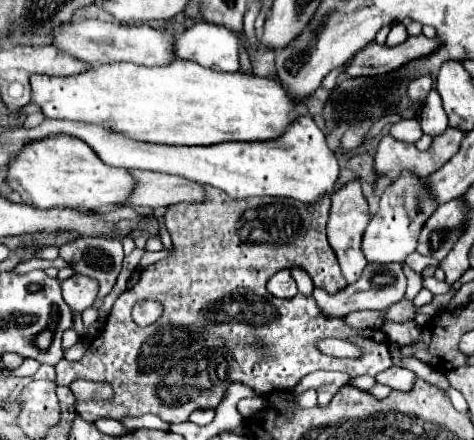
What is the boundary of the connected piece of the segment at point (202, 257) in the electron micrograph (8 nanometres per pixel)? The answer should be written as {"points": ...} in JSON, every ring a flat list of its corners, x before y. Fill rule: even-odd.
{"points":[[206,185,204,189,208,201,178,203,164,211,164,221,172,237,174,251,168,257,148,265,142,271,142,279,138,279,138,283,132,289,128,289,116,299,102,327,100,337,94,337,90,341,80,361,62,359,56,365,58,385,70,385,76,379,90,379,90,381,110,381,110,385,114,387,114,397,110,401,96,401,90,405,76,403,78,415,86,417,86,421,94,423,104,417,120,421,124,417,140,417,146,413,158,415,166,423,170,423,170,415,180,417,180,421,184,421,194,409,216,409,218,403,222,401,220,397,224,391,222,387,224,383,246,383,256,393,280,393,280,391,292,391,304,375,318,369,340,371,350,375,350,379,354,379,358,375,374,377,376,367,386,367,388,363,392,363,392,357,384,343,384,333,380,329,374,331,350,329,344,323,344,317,322,315,314,297,306,297,306,309,272,309,270,305,270,293,266,291,264,285,264,275,270,275,270,259,314,259,314,261,290,261,290,267,302,265,312,277,312,281,328,293,338,293,348,285,340,273,336,255,328,245,326,224,331,206,329,195,324,195,316,205,306,205,282,197,234,201,228,197,228,193,216,187],[144,299,162,303,164,315,150,327,142,329,132,321,131,314,134,303]]}

